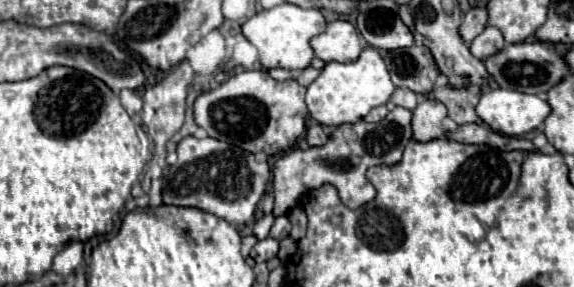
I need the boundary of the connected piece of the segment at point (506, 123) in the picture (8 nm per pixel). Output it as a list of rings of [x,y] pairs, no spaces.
[[[503,88],[483,92],[477,104],[477,116],[505,136],[523,136],[539,128],[549,112],[545,98]]]

